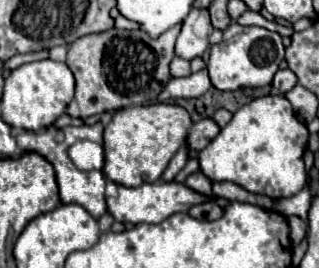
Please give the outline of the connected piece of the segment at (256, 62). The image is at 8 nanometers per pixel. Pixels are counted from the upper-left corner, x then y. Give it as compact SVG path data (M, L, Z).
M238 22L230 24L224 32L220 44L210 48L208 74L212 84L218 90L238 90L238 88L260 88L272 82L272 76L284 60L284 44L278 32L270 32L260 26L240 26Z

